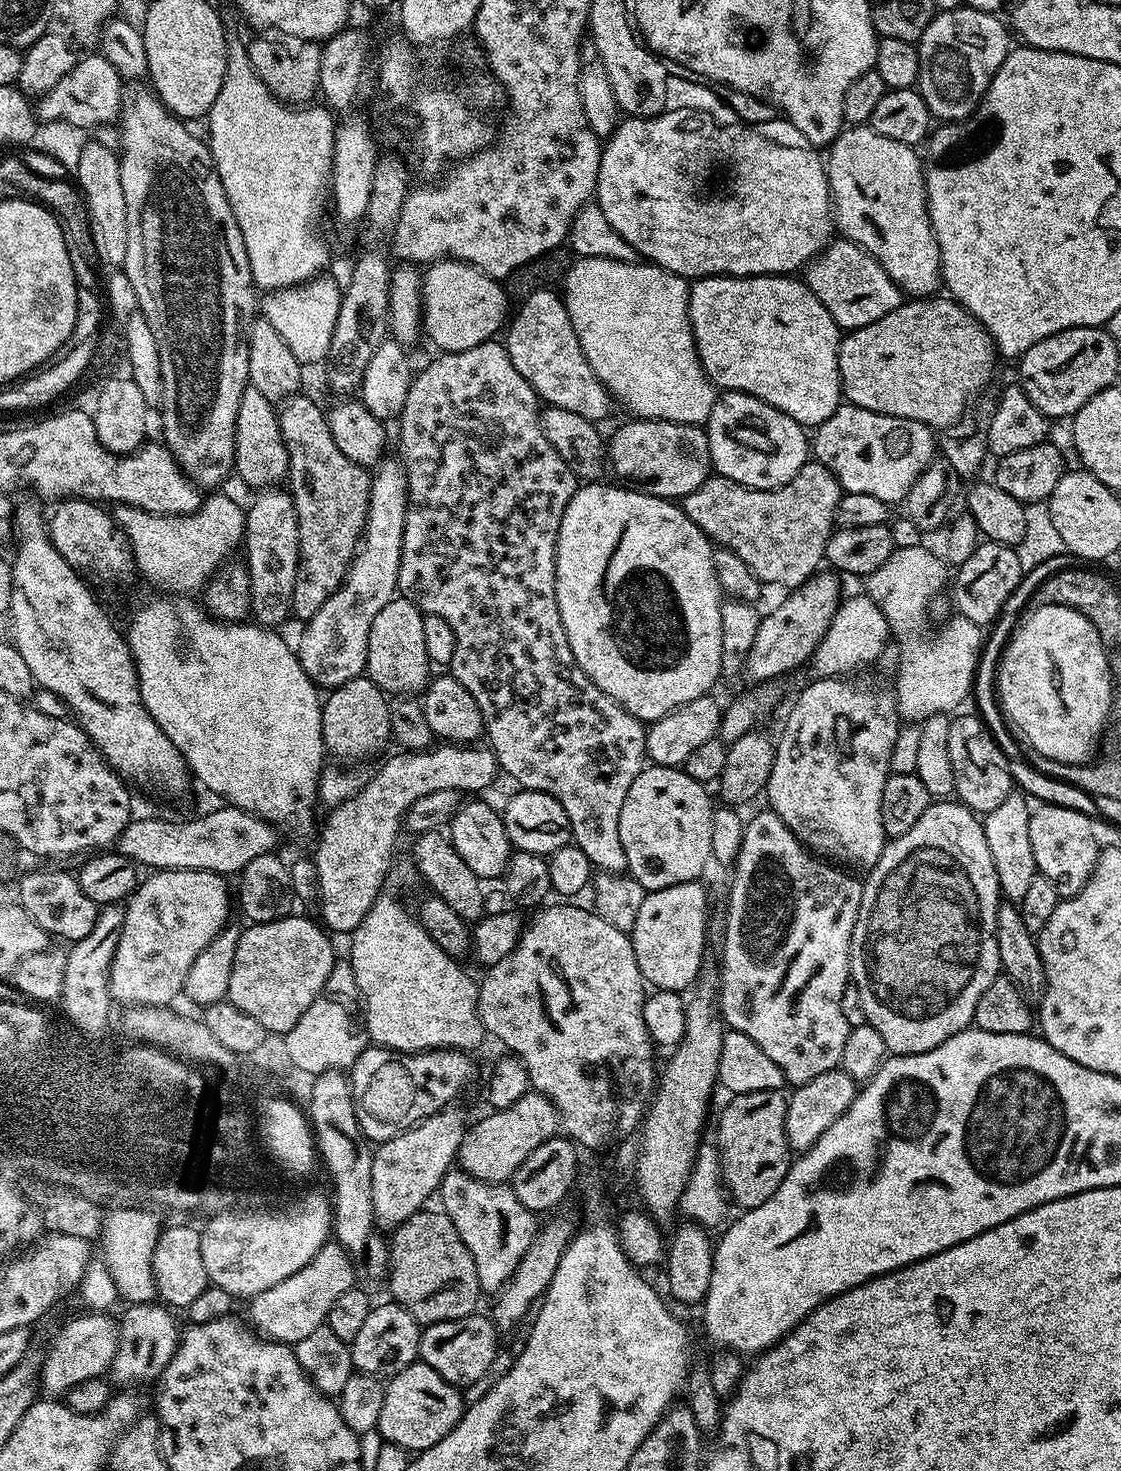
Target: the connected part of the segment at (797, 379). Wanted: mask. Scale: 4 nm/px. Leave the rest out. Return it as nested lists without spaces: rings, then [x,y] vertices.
[[[791,275],[782,276],[702,276],[691,281],[688,289],[688,317],[692,327],[692,337],[698,350],[698,358],[702,362],[704,372],[716,385],[717,389],[725,392],[745,392],[794,418],[794,422],[804,425],[805,429],[815,429],[830,414],[834,414],[842,403],[840,391],[840,371],[838,370],[838,354],[840,353],[840,341],[842,329],[836,325],[834,318],[830,318],[830,310],[818,302],[818,298],[808,288],[803,279],[793,278]]]

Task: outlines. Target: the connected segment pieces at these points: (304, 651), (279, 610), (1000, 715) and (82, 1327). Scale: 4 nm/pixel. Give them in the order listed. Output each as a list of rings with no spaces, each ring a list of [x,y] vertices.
[[[385,458],[371,473],[370,502],[364,533],[352,558],[352,565],[340,583],[340,589],[303,625],[300,645],[295,645],[296,657],[313,684],[331,690],[365,675],[368,666],[370,626],[378,610],[397,599],[400,583],[398,566],[402,558],[402,534],[408,509],[408,475],[399,459]]]
[[[273,486],[261,491],[244,514],[243,559],[250,574],[250,594],[255,623],[275,629],[284,619],[292,616],[292,595],[296,571],[300,568],[300,535],[298,514],[292,501],[291,491]]]
[[[988,654],[981,655],[979,665],[976,669],[976,679],[974,681],[974,700],[976,696],[976,704],[978,715],[983,720],[985,726],[990,730],[990,734],[994,738],[994,742],[998,742],[998,746],[1002,750],[1002,754],[1008,759],[1008,769],[1012,775],[1012,783],[1019,791],[1027,794],[1033,801],[1040,804],[1053,804],[1054,806],[1062,806],[1070,810],[1078,810],[1078,814],[1086,814],[1095,817],[1096,801],[1093,797],[1085,794],[1082,790],[1078,790],[1073,784],[1067,784],[1061,780],[1055,780],[1052,776],[1042,774],[1037,768],[1032,767],[1027,759],[1020,757],[1020,748],[1016,745],[1017,737],[1014,735],[1013,729],[1006,723],[1006,717],[1002,711],[1001,705],[998,703],[998,692],[994,687],[994,681],[998,676],[998,664],[994,659],[991,660]]]
[[[89,1311],[88,1316],[76,1316],[68,1320],[60,1328],[60,1333],[53,1340],[52,1345],[44,1352],[44,1365],[40,1371],[40,1388],[49,1397],[63,1397],[78,1382],[86,1382],[86,1378],[104,1376],[111,1369],[118,1342],[120,1329],[115,1319],[99,1311]]]

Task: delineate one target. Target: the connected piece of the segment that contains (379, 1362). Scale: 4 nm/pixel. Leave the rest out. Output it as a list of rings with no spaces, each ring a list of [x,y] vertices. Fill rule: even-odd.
[[[377,1303],[372,1307],[370,1314],[366,1314],[366,1323],[360,1328],[358,1338],[351,1342],[352,1366],[357,1373],[391,1378],[406,1370],[406,1366],[417,1363],[422,1326],[400,1304],[387,1303]]]

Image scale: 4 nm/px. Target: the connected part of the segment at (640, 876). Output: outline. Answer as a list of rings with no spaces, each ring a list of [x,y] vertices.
[[[661,764],[645,766],[630,782],[626,790],[626,802],[622,802],[622,814],[618,814],[618,838],[622,838],[622,850],[626,850],[627,875],[636,880],[648,892],[657,892],[666,886],[678,886],[682,882],[699,881],[704,867],[712,860],[710,830],[714,803],[701,781],[690,778],[683,767],[667,768]]]

